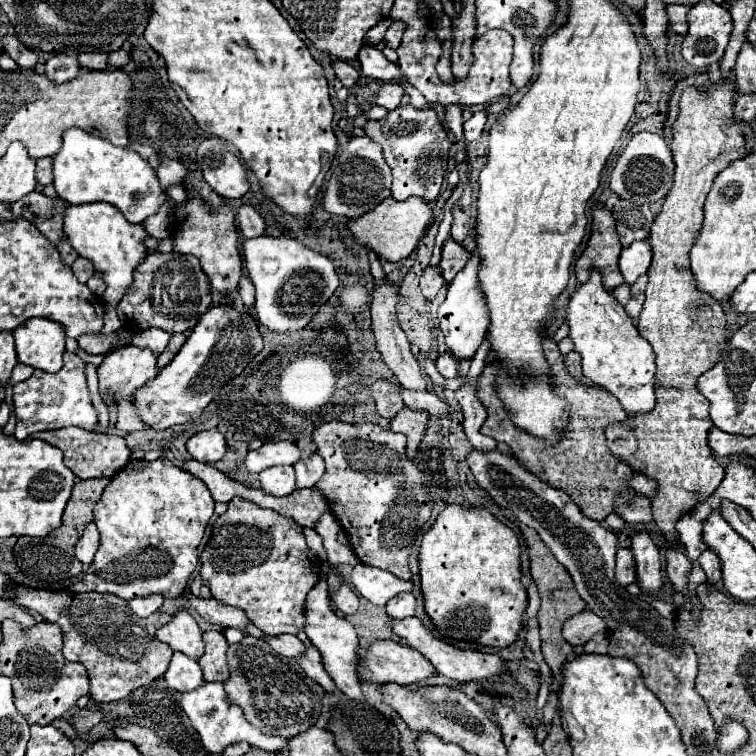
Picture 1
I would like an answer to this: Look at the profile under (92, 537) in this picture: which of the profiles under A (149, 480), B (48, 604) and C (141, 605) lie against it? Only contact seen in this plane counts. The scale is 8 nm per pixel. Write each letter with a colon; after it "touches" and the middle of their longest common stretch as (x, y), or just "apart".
A: touches (99, 542)
B: apart
C: apart

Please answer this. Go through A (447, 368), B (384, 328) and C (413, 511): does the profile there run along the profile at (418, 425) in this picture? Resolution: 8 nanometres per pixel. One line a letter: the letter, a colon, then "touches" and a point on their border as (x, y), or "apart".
A: apart
B: apart
C: touches (405, 444)

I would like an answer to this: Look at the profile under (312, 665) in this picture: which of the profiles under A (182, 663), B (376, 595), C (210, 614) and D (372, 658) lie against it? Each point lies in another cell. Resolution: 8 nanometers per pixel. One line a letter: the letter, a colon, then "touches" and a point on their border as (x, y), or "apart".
A: apart
B: apart
C: apart
D: apart

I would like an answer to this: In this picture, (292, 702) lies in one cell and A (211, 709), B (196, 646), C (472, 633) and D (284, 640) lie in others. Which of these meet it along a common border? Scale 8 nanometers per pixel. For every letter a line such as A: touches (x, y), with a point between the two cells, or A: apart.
A: touches (246, 719)
B: apart
C: apart
D: touches (277, 652)

